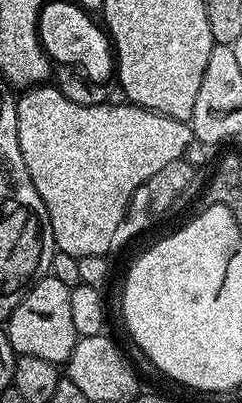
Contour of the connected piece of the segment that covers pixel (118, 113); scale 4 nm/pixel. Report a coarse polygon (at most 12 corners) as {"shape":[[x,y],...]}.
{"shape":[[17,98],[54,246],[106,256],[132,193],[207,153],[132,103]]}

